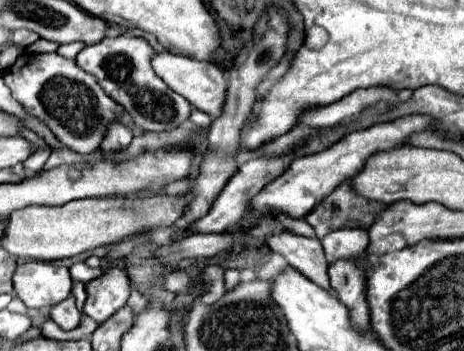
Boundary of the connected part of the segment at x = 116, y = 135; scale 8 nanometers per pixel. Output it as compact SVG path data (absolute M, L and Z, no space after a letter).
M114 123L112 127L108 127L108 135L104 135L104 143L100 147L104 151L126 147L132 141L132 137L134 137L132 131L128 131L128 127L124 127L124 123Z

